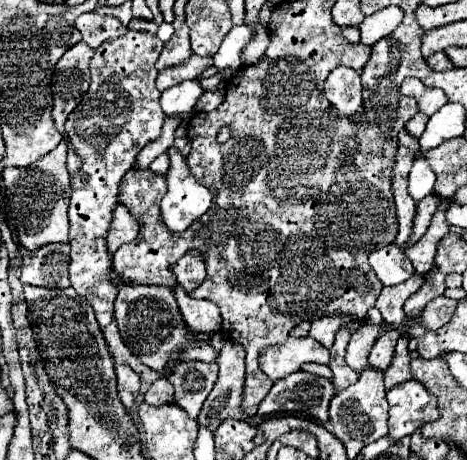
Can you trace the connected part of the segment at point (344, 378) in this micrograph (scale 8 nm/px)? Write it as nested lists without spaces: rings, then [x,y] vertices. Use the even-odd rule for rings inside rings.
[[[346,327],[341,328],[336,334],[334,346],[330,348],[328,368],[332,370],[332,378],[330,380],[334,384],[334,392],[336,394],[358,380],[358,374],[352,368],[348,368],[348,364],[345,362],[346,348],[350,337],[349,330]]]

